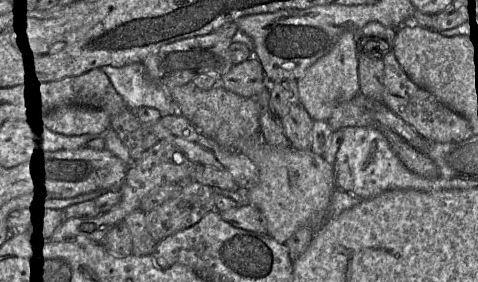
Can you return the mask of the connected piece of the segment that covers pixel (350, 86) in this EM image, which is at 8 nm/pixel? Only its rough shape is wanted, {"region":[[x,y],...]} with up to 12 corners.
{"region":[[356,31],[297,80],[300,104],[327,121],[360,93]]}

